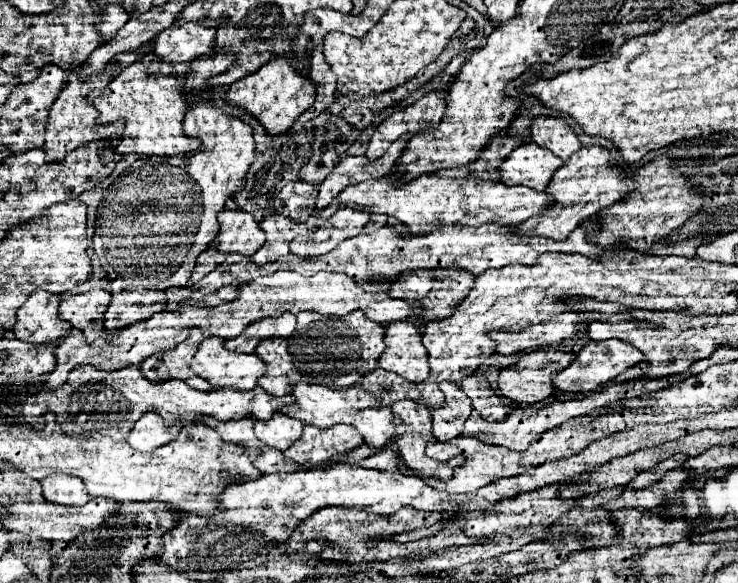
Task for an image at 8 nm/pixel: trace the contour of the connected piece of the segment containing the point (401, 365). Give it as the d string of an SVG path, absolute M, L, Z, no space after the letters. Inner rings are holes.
M409 321L389 323L389 327L385 331L385 351L379 359L379 367L385 371L393 371L411 383L423 383L429 377L427 351L421 343L421 333L413 323L409 323Z

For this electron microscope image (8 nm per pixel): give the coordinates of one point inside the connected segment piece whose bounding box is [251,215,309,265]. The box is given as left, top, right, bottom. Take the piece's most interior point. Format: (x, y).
(280, 232)

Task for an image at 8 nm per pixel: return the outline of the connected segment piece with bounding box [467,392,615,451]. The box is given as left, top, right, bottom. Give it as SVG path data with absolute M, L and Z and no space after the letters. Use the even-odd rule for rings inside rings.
M593 393L589 396L585 396L581 399L575 398L568 401L555 401L549 405L549 407L517 407L513 409L505 421L499 421L499 423L489 423L485 419L481 419L479 415L471 415L467 419L467 423L471 425L481 425L481 435L479 439L483 443L489 443L489 445L501 445L501 447L507 447L507 449L515 449L515 451L525 451L529 447L529 443L541 435L543 431L549 431L549 429L555 429L557 425L561 425L568 421L570 418L576 416L583 416L590 414L593 410L607 407L615 401L609 401L603 393Z

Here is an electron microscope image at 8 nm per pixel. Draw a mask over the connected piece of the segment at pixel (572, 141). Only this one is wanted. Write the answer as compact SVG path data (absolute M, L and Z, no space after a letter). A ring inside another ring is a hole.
M537 117L537 119L533 119L531 139L539 147L551 149L563 161L569 159L569 155L573 151L579 151L579 147L581 147L577 135L559 117Z

